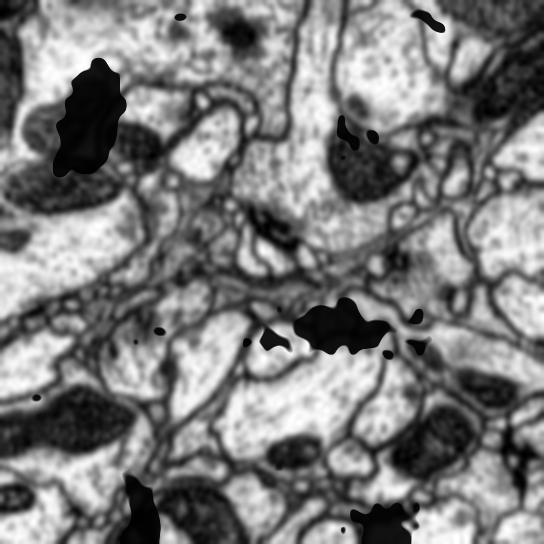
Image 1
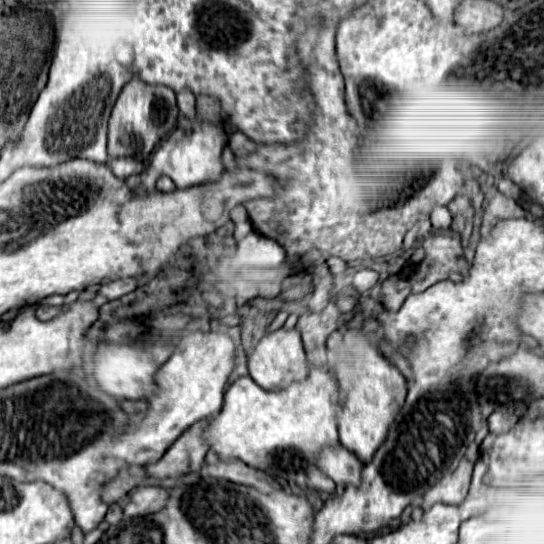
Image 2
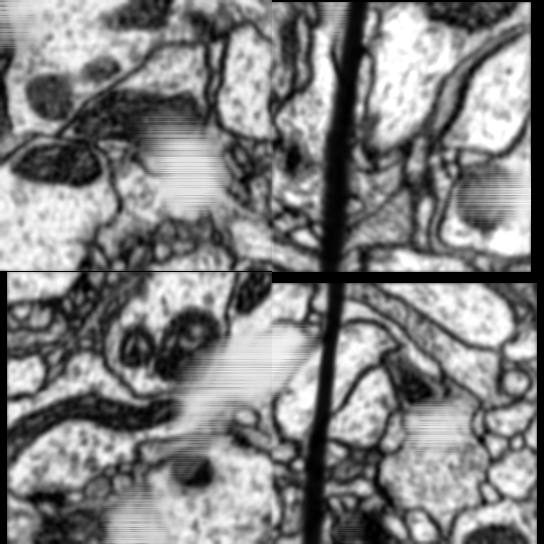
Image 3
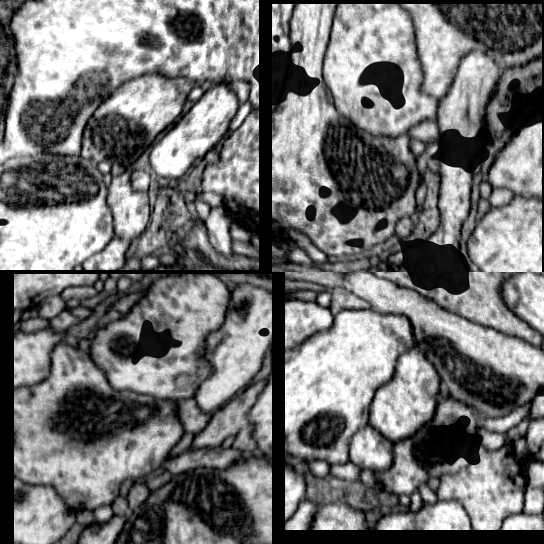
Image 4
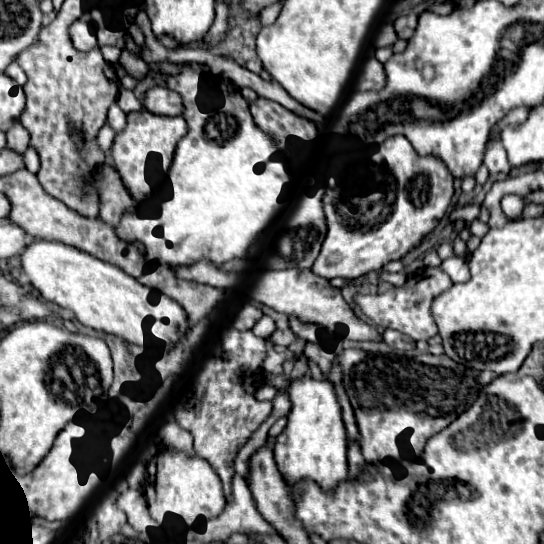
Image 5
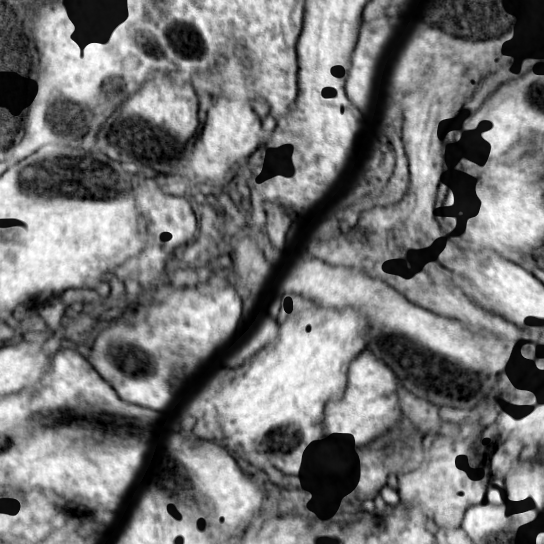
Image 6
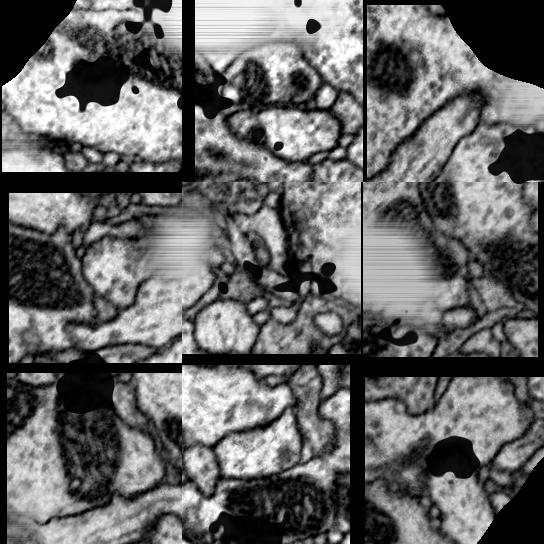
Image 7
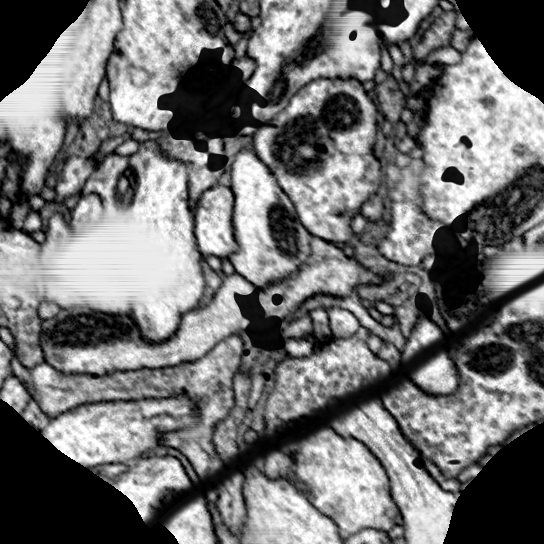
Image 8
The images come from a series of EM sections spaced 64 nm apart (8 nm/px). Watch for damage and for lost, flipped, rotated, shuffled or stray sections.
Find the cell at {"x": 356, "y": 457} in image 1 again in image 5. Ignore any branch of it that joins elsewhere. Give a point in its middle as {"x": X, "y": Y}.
{"x": 160, "y": 100}

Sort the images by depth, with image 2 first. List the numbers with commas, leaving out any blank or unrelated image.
2, 7, 1, 4, 6, 8, 3, 5

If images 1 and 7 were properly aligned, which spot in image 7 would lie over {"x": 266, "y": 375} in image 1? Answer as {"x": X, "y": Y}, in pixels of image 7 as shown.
{"x": 204, "y": 337}

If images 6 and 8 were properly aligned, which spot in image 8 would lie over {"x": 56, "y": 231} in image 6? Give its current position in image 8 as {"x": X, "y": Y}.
{"x": 476, "y": 154}

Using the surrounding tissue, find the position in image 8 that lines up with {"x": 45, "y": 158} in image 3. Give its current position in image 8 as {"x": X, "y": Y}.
{"x": 525, "y": 204}

